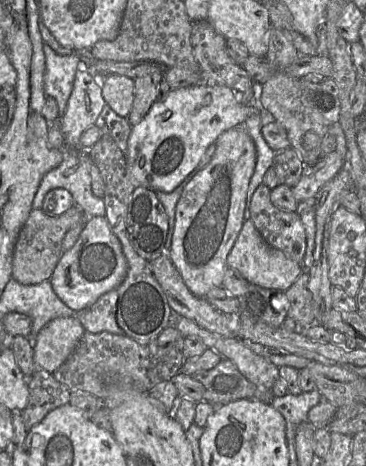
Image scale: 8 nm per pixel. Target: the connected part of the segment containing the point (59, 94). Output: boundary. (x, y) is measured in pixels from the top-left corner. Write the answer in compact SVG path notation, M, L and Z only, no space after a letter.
M43 42L43 52L46 62L44 92L46 97L56 100L58 117L62 118L73 89L76 71L80 68L81 53L73 52L62 56L45 42Z

